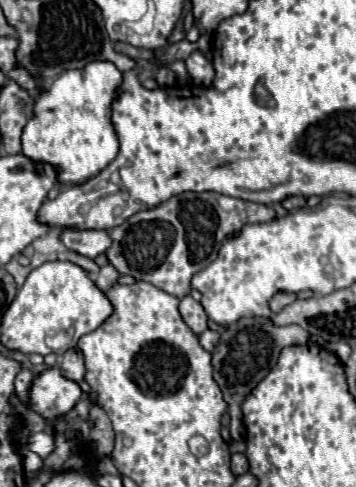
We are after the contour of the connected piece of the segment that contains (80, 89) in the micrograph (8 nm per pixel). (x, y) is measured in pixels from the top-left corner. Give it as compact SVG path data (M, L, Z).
M109 61L87 63L83 69L59 75L35 101L33 115L21 133L23 155L33 161L53 163L59 181L67 185L83 183L105 169L119 151L119 141L111 123L111 105L117 87L121 87L121 71Z

